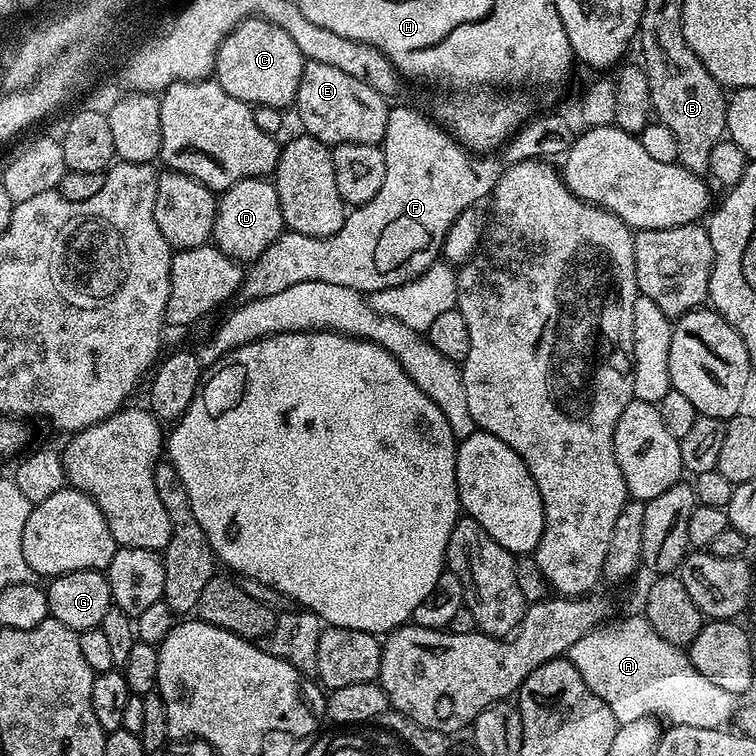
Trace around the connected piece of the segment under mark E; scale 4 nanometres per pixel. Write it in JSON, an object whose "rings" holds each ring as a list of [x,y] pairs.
{"rings":[[[313,60],[305,61],[294,110],[297,110],[307,135],[329,146],[350,142],[362,142],[363,145],[383,143],[389,107],[387,99],[371,89],[366,82],[334,66]]]}

